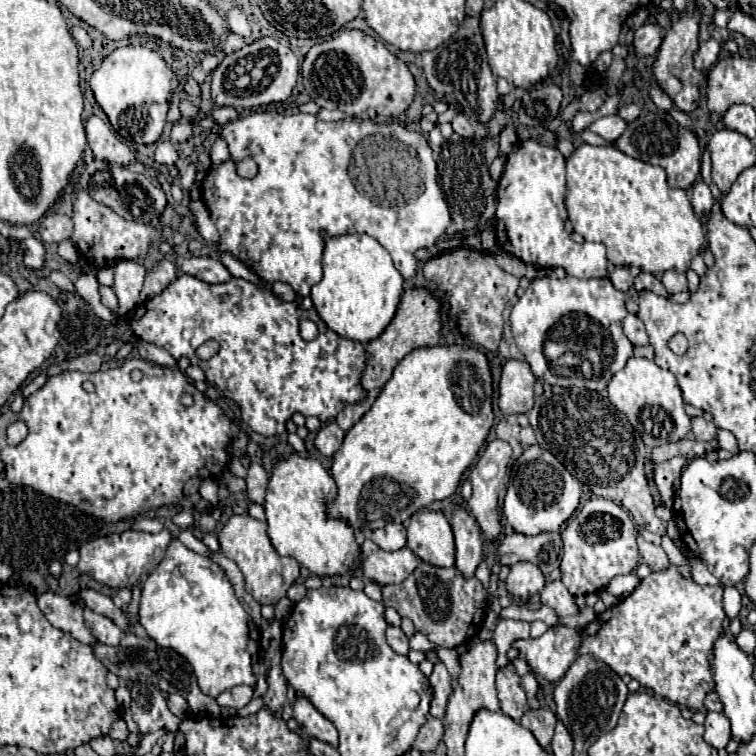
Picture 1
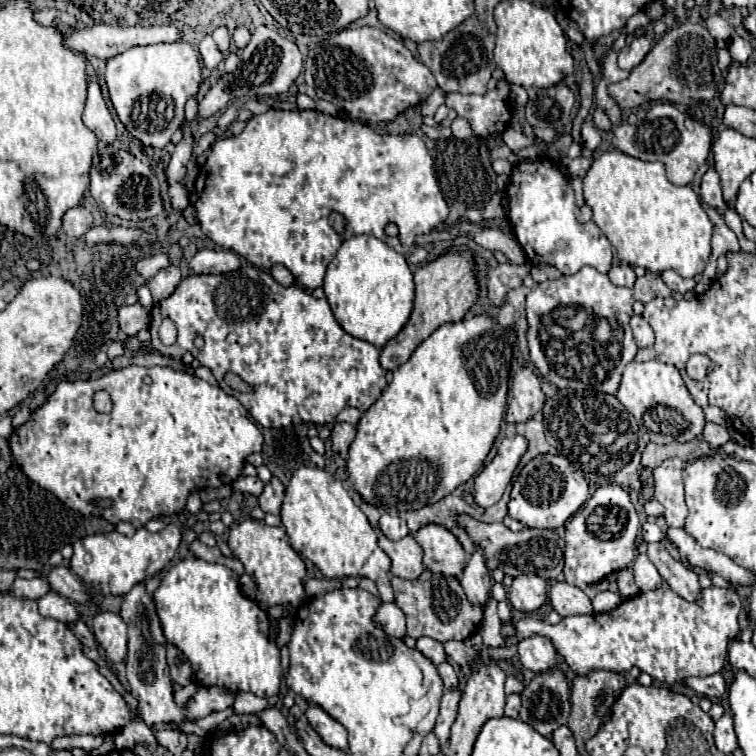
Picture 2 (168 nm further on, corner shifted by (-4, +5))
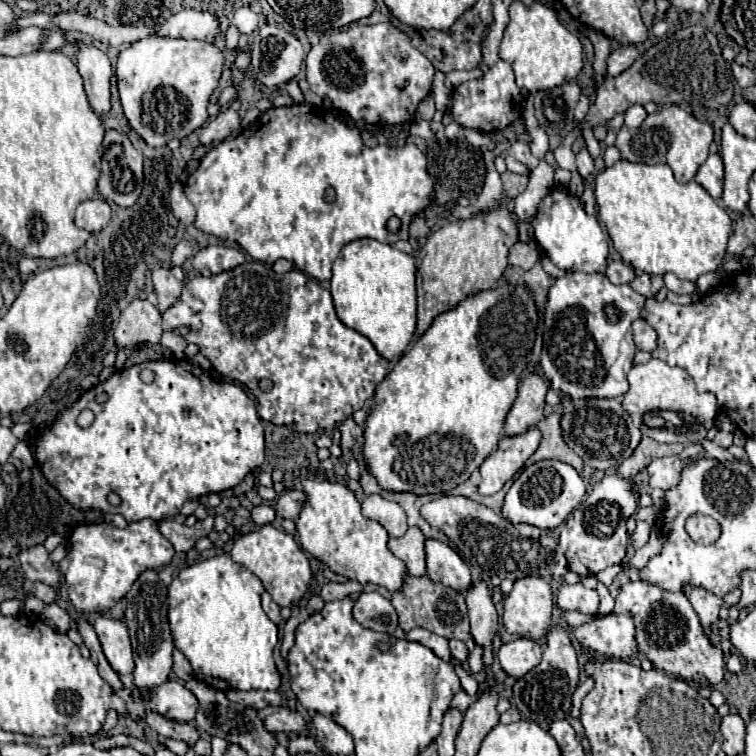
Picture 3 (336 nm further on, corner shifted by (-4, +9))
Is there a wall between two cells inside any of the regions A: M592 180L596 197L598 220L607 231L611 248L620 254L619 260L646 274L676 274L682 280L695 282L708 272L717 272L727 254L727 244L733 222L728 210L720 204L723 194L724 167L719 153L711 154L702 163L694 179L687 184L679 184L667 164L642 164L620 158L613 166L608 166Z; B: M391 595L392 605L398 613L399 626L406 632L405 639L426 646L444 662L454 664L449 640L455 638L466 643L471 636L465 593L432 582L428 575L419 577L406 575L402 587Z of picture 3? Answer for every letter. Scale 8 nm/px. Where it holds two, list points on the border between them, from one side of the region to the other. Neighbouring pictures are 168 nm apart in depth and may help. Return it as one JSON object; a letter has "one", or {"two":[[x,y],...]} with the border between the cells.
{"A":{"two":[[693,179],[706,191],[719,202]]},"B":{"two":[[406,633],[414,627],[423,627],[448,640]]}}

